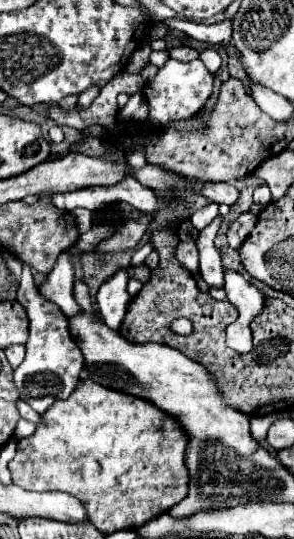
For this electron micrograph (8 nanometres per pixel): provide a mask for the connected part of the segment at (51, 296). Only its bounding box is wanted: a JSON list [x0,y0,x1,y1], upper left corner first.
[37,253,79,317]

